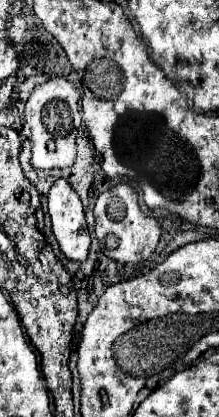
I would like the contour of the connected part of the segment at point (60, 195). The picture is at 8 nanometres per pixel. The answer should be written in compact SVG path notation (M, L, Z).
M64 178L56 180L48 192L48 214L62 254L70 260L84 262L90 250L84 208L82 200Z

